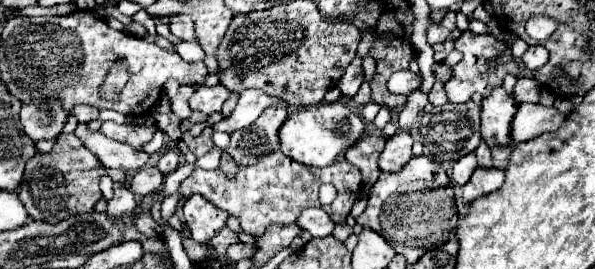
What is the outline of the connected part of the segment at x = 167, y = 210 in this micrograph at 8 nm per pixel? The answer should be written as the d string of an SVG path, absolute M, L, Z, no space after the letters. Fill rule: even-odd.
M175 192L173 196L167 196L165 198L165 202L163 202L163 208L161 208L161 214L163 214L163 220L167 222L169 220L169 216L177 210L177 204L183 200L183 196L181 196L181 192Z

